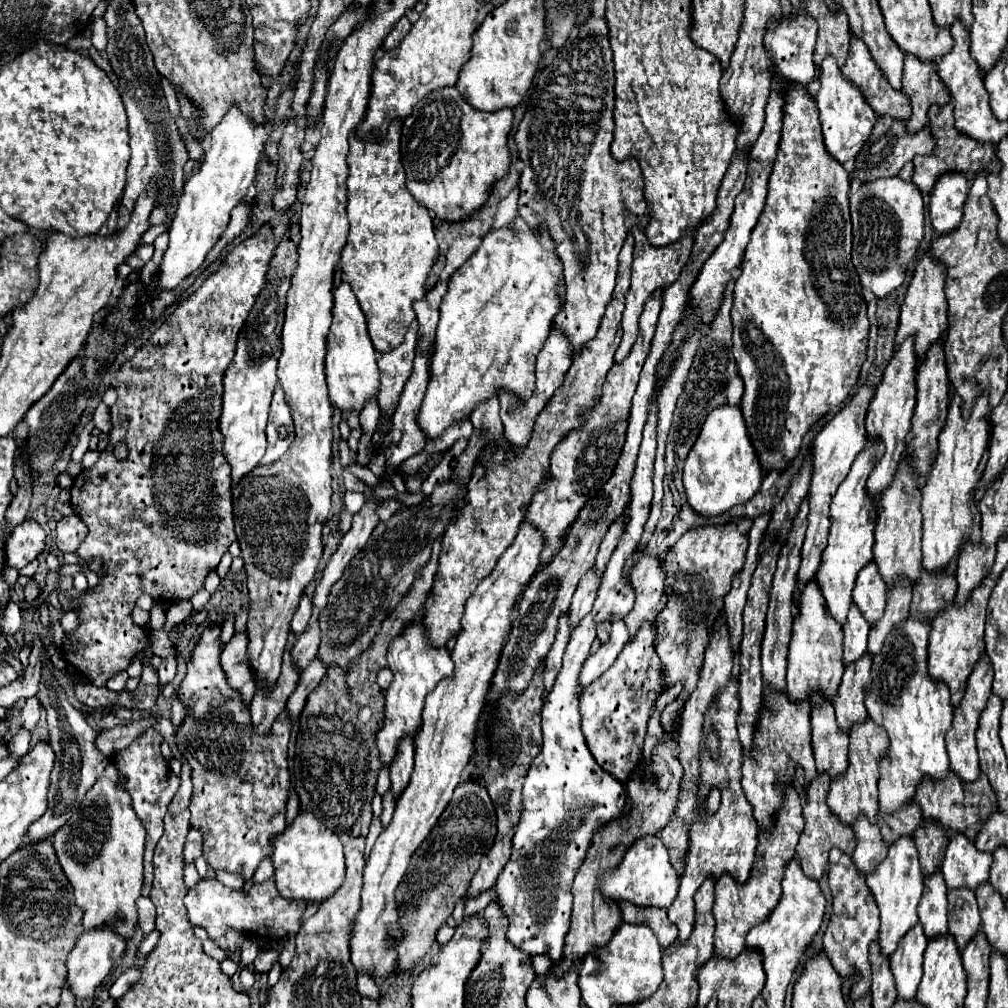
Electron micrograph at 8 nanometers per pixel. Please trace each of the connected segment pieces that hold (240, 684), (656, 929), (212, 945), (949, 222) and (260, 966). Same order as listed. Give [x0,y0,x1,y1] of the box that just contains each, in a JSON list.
[[220,632,254,704],[644,908,678,948],[204,940,228,962],[930,174,968,234],[254,950,278,974]]

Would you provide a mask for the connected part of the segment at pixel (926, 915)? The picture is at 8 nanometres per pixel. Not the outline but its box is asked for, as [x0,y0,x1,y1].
[918,874,948,940]

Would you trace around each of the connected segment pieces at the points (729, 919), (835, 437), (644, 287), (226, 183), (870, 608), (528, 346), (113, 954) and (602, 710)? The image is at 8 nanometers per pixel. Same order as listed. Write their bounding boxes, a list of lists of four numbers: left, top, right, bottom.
[[714,786,804,960],[798,386,874,592],[614,230,692,362],[156,90,292,290],[854,562,888,626],[416,216,562,442],[66,926,126,1000],[580,624,660,784]]

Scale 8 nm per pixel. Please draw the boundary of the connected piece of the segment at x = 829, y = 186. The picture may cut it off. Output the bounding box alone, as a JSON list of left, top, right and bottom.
[732,86,870,474]

